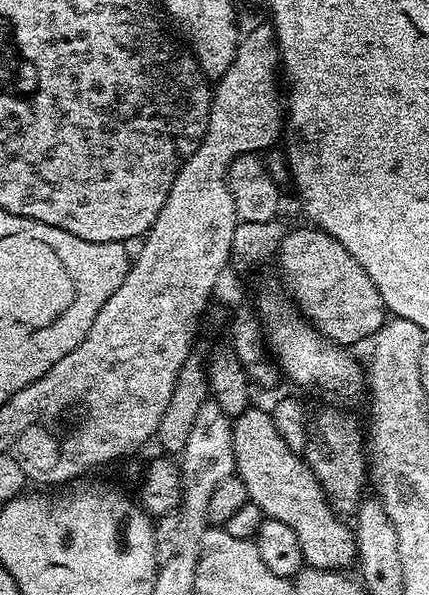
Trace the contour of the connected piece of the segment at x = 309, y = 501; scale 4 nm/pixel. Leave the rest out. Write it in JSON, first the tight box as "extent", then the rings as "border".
{"extent":[231,405,356,571],"border":[[[252,405],[234,416],[231,424],[235,474],[245,481],[247,498],[263,510],[268,519],[289,525],[301,541],[304,564],[319,570],[343,571],[356,562],[355,532],[336,515],[334,507],[321,489],[313,469],[300,452],[291,451],[277,433],[270,410]]]}

